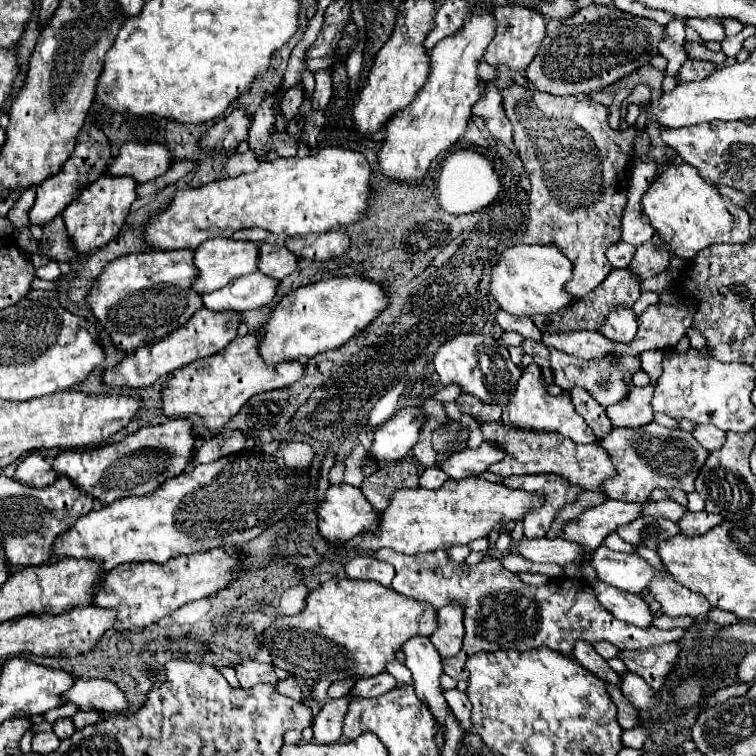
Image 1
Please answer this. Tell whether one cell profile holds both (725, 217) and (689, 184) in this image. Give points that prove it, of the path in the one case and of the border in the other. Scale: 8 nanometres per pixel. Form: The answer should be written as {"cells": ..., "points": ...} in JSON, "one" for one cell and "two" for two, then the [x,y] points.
{"cells":"one","points":[[713,218],[701,200]]}

